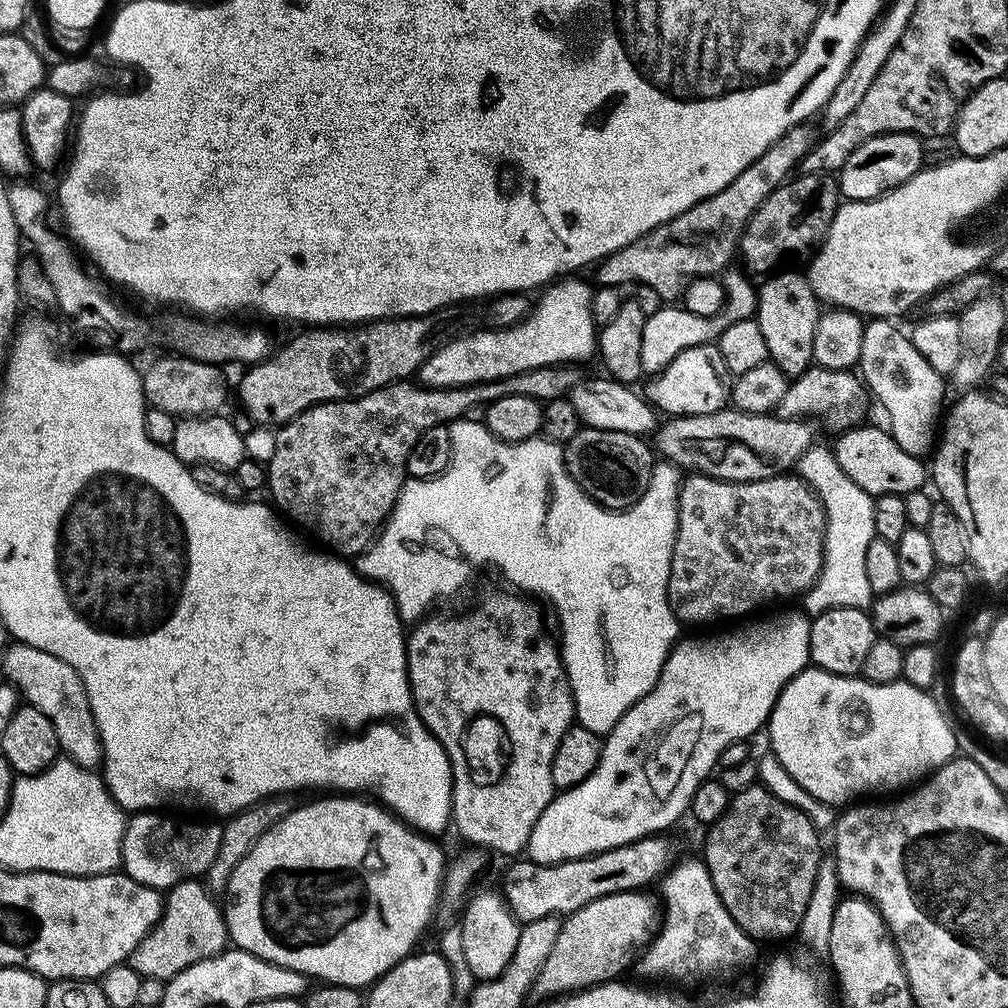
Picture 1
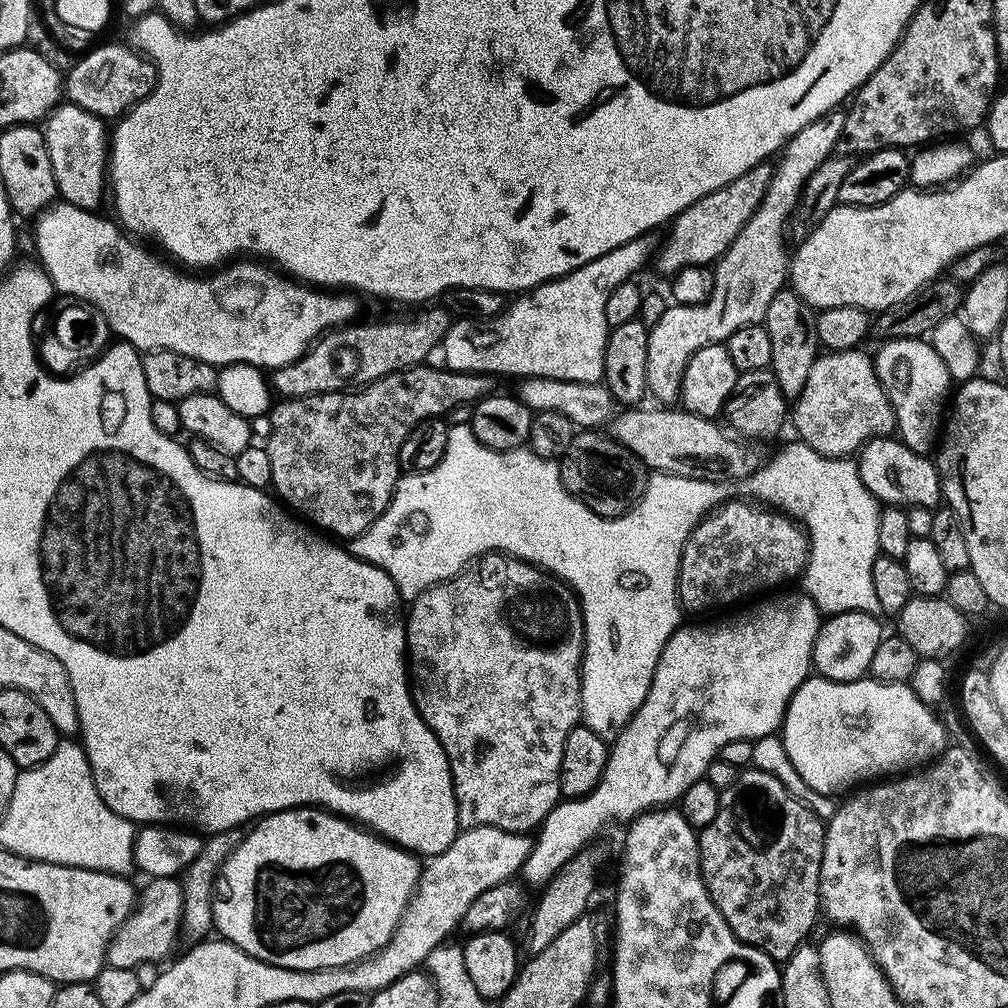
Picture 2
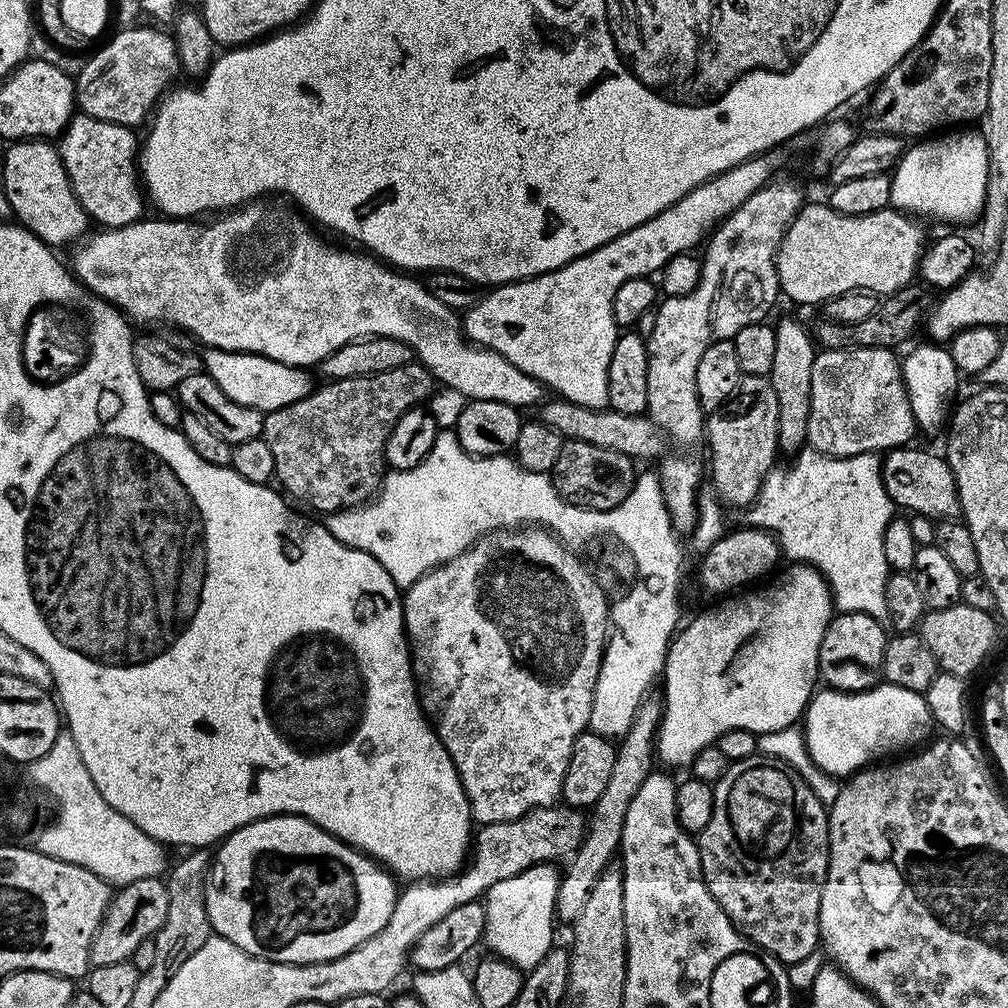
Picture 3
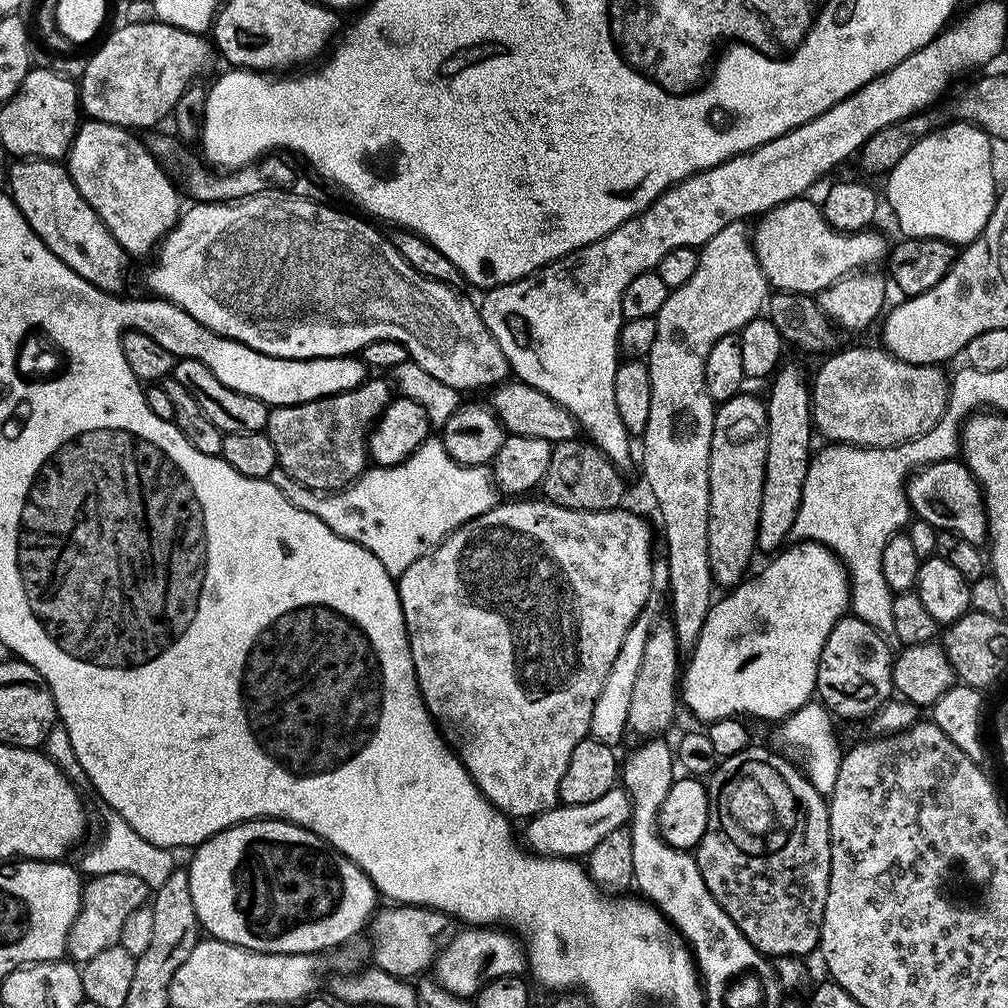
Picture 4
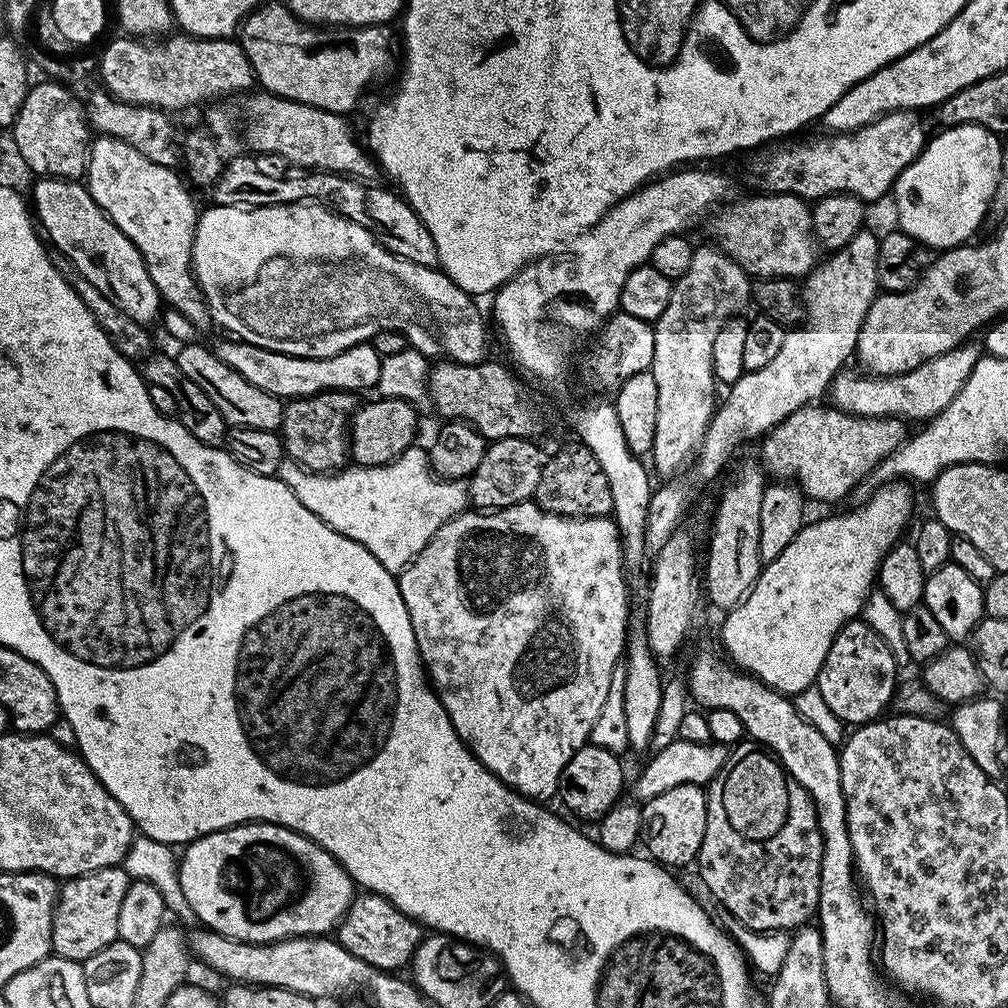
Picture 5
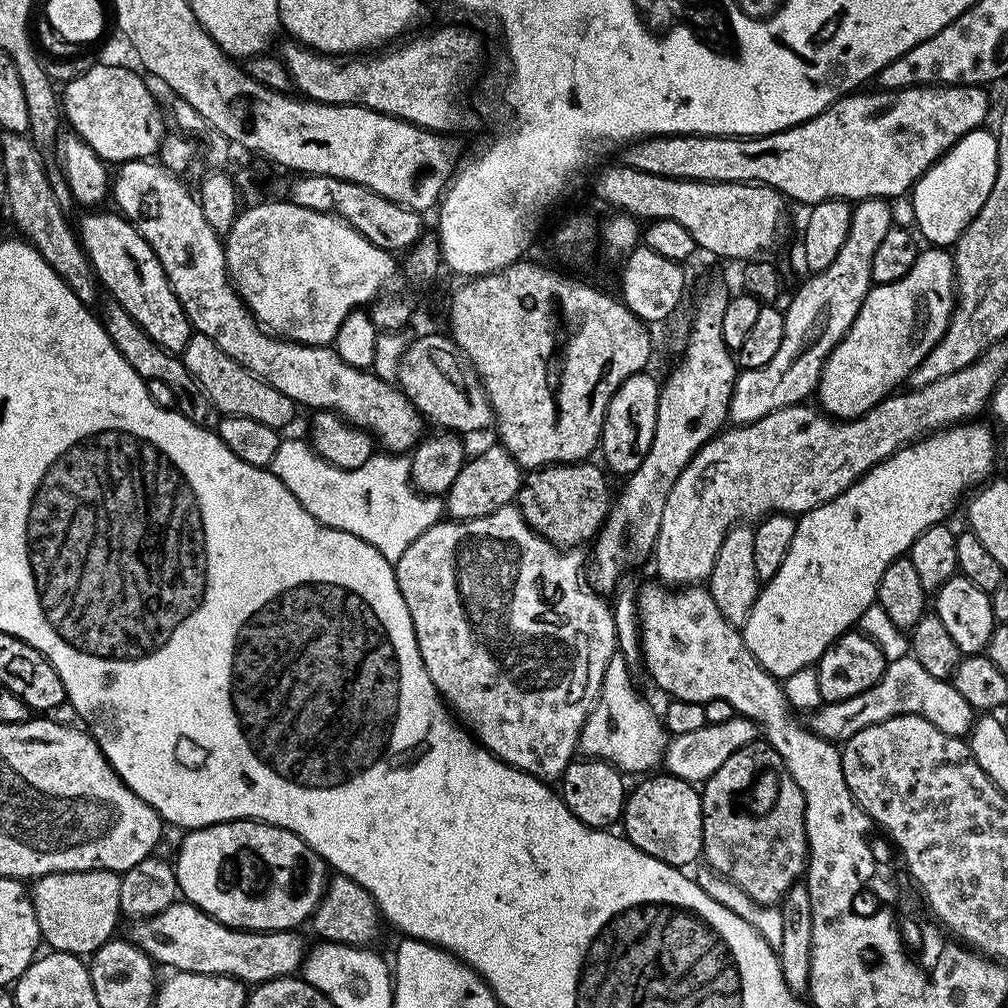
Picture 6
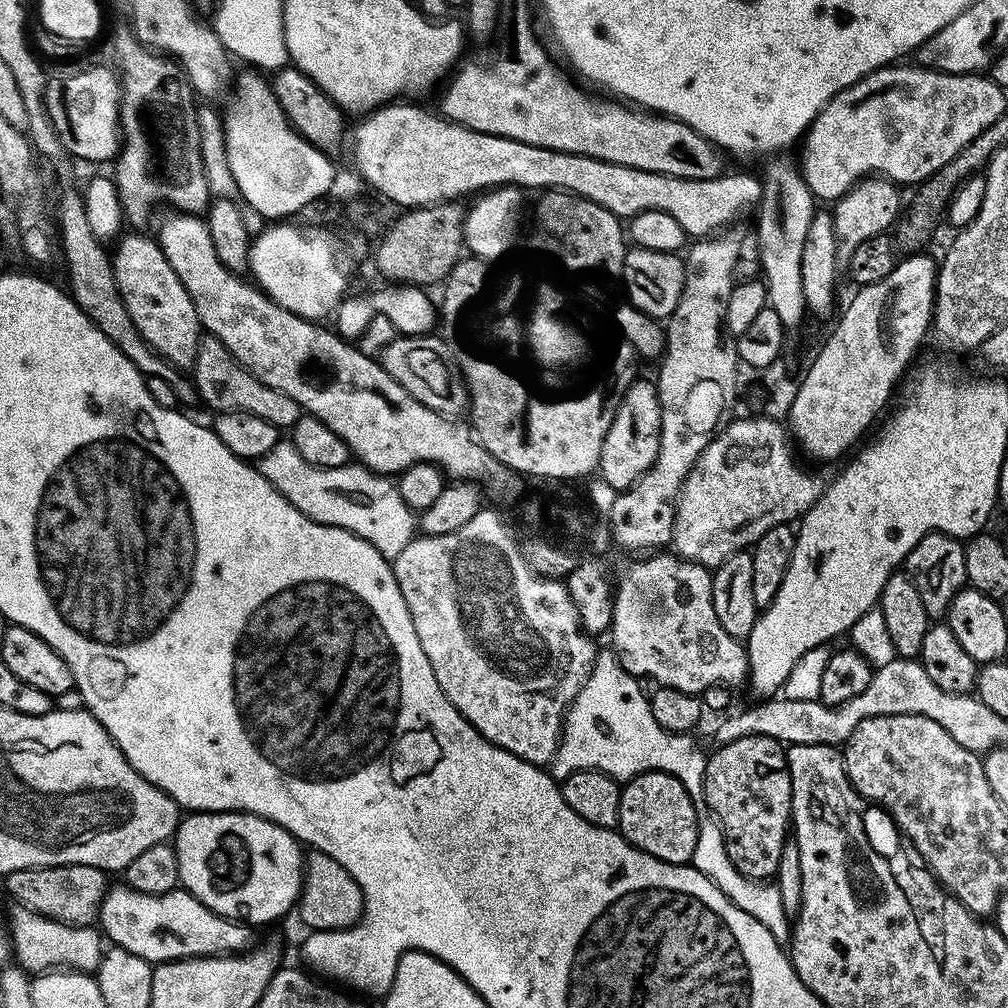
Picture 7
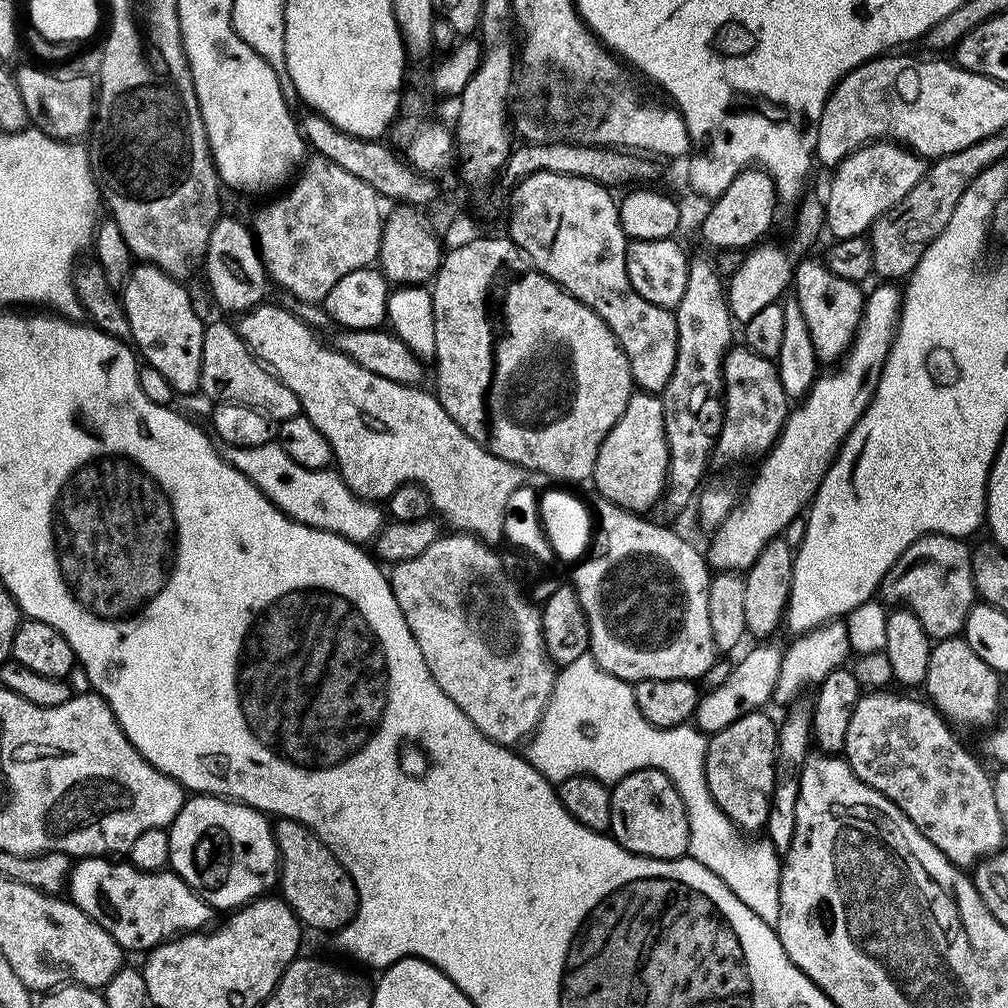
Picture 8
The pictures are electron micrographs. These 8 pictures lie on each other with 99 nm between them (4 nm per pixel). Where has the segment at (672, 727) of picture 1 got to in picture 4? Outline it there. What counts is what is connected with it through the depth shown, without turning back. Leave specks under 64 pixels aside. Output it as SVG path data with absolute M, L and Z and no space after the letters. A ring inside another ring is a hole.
M796 542L785 547L779 554L773 555L772 560L760 573L749 575L740 581L735 588L725 591L724 597L713 603L712 609L706 614L706 622L702 625L702 634L698 634L698 642L687 657L682 668L682 704L689 708L703 722L721 720L727 716L748 718L757 716L760 720L783 721L785 717L798 710L803 704L813 699L816 691L816 675L818 662L822 654L822 646L826 646L826 638L830 638L830 630L845 616L850 608L850 577L847 568L840 563L839 556L824 544L815 542ZM468 926L457 931L455 939L437 957L434 980L456 996L475 998L492 980L503 976L519 976L525 968L525 945L511 931L496 926Z

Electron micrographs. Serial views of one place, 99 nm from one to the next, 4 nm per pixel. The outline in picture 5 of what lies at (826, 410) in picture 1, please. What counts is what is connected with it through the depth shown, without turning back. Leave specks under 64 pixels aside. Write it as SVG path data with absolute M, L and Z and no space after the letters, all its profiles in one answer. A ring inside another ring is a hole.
M972 343L959 344L954 350L946 350L946 354L938 354L938 358L930 358L922 362L922 366L897 376L874 376L841 370L832 380L831 403L851 416L892 416L905 422L927 422L954 402L958 390L962 390L966 378L970 378L974 366L980 361L981 345Z

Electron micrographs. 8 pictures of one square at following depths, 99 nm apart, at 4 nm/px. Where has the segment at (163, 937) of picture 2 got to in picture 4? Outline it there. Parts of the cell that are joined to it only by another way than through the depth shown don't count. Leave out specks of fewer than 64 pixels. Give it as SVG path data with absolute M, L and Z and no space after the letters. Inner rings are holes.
M134 874L91 877L84 884L80 913L68 935L67 955L77 965L83 966L90 958L98 958L98 954L117 947L120 943L122 926L126 926L126 918L130 918L130 914L137 908L147 905L149 900L148 884L142 882L142 878L134 878Z

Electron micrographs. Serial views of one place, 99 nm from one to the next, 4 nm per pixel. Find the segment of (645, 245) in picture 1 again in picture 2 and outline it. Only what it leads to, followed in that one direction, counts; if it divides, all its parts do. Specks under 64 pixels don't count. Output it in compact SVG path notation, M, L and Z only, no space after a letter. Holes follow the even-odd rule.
M771 163L755 164L734 182L698 198L698 202L677 214L667 229L668 241L665 242L664 249L655 253L654 265L656 264L657 270L665 278L671 278L686 266L711 265L719 260L721 254L730 246L730 242L738 238L738 230L742 230L754 210L758 210L762 198L766 198L773 171Z

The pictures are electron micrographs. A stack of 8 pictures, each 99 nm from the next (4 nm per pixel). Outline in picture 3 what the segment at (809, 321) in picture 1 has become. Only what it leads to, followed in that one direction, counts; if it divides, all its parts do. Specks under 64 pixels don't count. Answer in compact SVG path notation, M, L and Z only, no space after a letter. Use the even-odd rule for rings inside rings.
M796 320L775 321L774 366L771 382L778 398L778 442L781 453L795 453L805 447L810 422L810 377L814 375L814 358L818 351L813 335Z

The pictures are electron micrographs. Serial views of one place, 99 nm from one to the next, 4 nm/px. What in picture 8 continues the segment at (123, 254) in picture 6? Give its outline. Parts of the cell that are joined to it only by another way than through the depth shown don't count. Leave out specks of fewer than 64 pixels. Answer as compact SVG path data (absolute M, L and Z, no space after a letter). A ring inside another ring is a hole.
M140 262L133 267L122 289L124 313L132 331L131 343L138 349L143 363L159 370L176 394L195 393L199 389L202 338L206 327L192 305L191 294L184 287L181 281L168 276L162 269Z

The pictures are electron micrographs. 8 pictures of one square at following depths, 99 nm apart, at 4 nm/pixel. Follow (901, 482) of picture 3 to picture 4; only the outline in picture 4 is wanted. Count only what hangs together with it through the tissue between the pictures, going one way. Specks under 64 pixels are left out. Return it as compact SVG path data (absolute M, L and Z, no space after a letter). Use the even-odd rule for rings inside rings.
M959 459L923 465L911 473L906 491L909 509L940 532L952 532L971 544L983 545L989 539L984 493L981 492L978 481L972 477L972 471Z

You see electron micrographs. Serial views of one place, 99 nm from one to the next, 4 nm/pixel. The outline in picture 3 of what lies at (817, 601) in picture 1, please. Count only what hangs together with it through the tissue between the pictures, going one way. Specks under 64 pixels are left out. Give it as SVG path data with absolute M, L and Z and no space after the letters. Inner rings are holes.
M803 447L795 453L792 465L788 469L780 468L781 466L773 467L769 472L768 477L764 479L764 485L760 487L760 492L756 496L753 504L749 504L743 509L743 523L754 528L763 528L776 537L776 543L780 546L780 551L785 557L789 556L789 561L806 564L821 572L825 580L828 581L828 588L832 591L832 603L837 613L841 612L857 612L858 614L870 614L870 618L881 622L887 621L886 614L886 582L890 575L890 569L886 562L886 553L882 551L882 534L886 534L886 526L894 519L894 505L892 499L886 494L884 480L880 477L882 460L879 455L871 452L863 452L857 456L827 456L821 452L815 452L810 447Z

